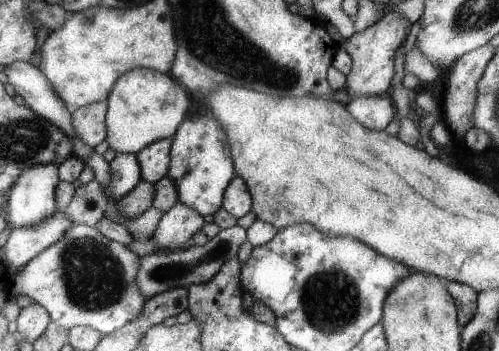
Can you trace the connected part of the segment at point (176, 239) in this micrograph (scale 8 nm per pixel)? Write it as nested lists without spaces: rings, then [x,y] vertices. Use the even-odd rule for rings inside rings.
[[[176,203],[162,215],[154,231],[152,240],[159,248],[154,253],[170,254],[192,244],[192,236],[204,225],[202,215],[189,209],[185,204]]]

